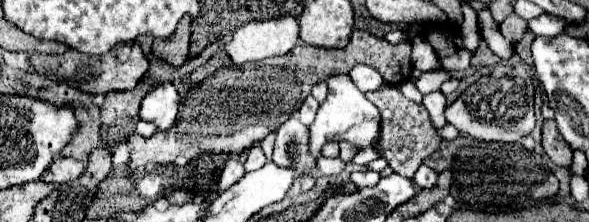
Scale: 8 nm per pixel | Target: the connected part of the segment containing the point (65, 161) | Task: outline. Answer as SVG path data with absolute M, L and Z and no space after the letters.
M60 156L60 158L56 158L56 162L52 162L44 180L54 182L54 184L64 184L64 182L76 180L84 170L86 170L86 162Z

